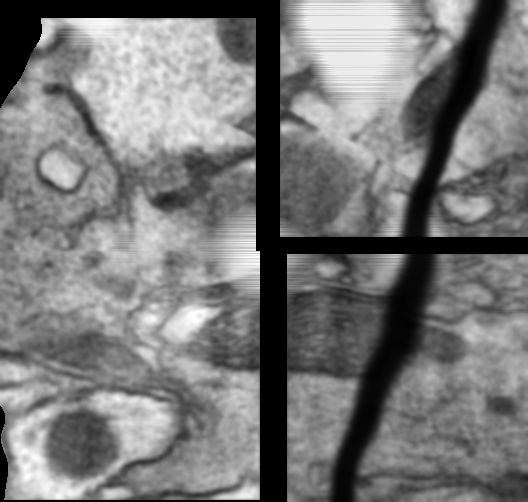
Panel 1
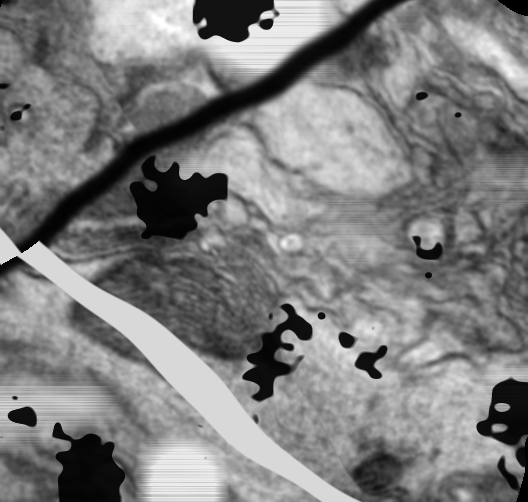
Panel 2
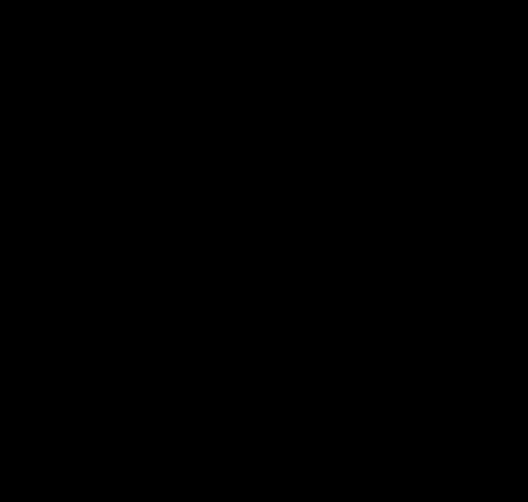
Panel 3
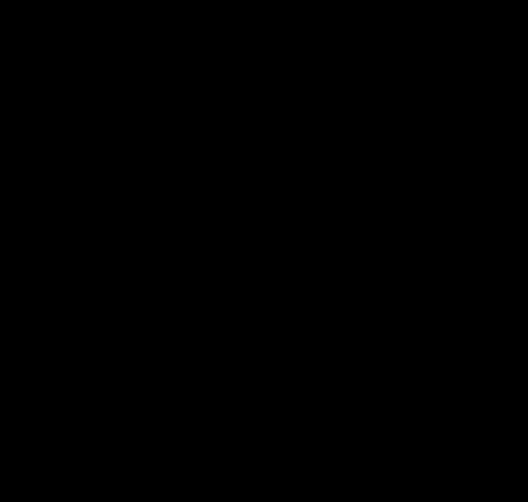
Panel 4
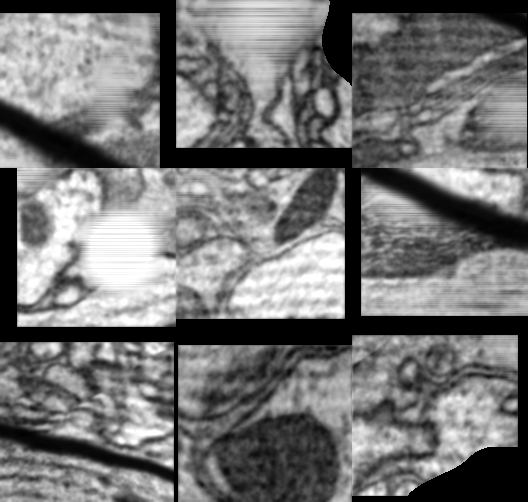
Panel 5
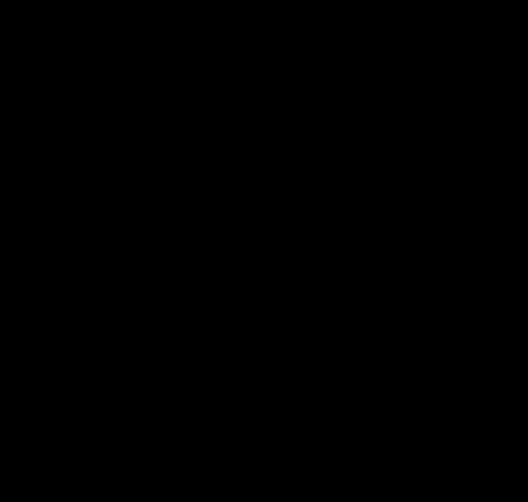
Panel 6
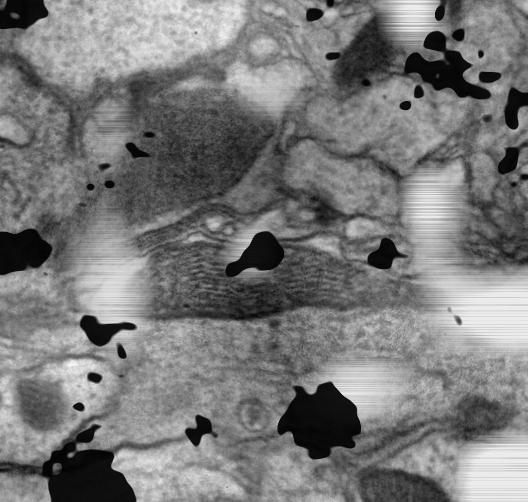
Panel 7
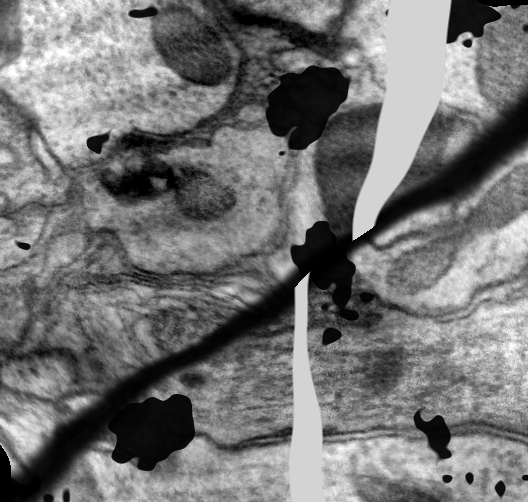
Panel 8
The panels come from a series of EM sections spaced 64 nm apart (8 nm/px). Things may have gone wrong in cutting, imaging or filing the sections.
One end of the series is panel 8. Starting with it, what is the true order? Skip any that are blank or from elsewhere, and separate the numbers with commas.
8, 1, 7, 5, 2

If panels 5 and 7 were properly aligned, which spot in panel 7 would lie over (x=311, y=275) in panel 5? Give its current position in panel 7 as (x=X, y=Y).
(x=381, y=117)

